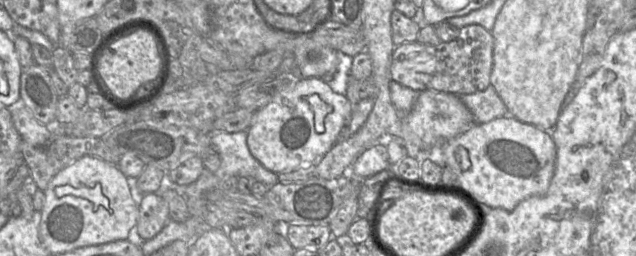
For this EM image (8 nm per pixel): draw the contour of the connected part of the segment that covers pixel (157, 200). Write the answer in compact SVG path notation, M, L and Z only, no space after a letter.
M144 194L136 225L139 236L143 240L152 239L170 220L168 204L160 194Z

